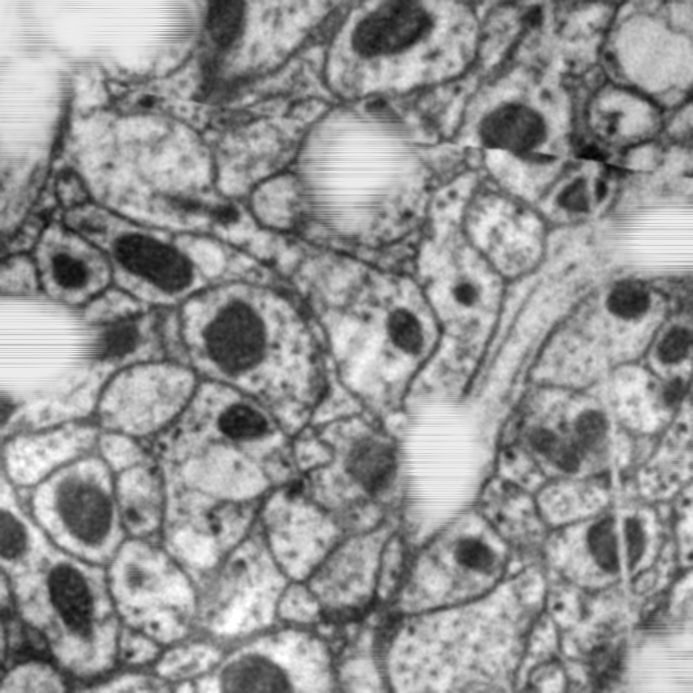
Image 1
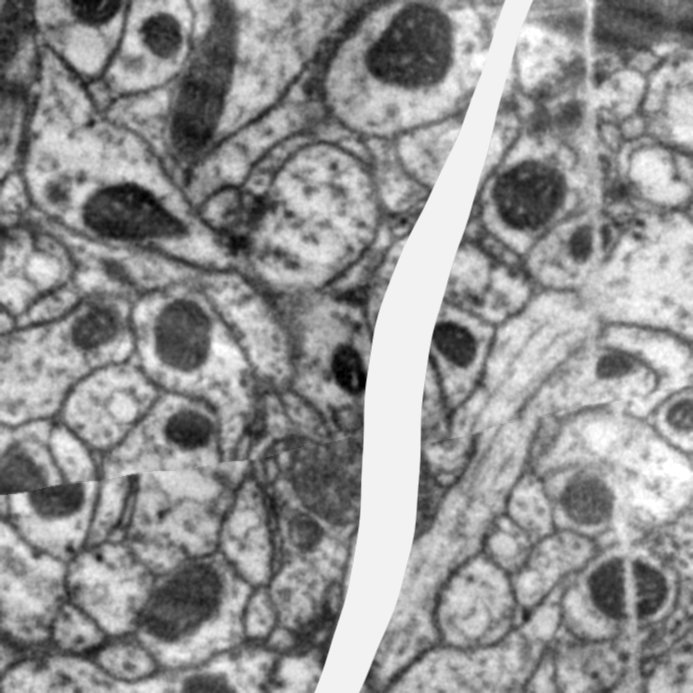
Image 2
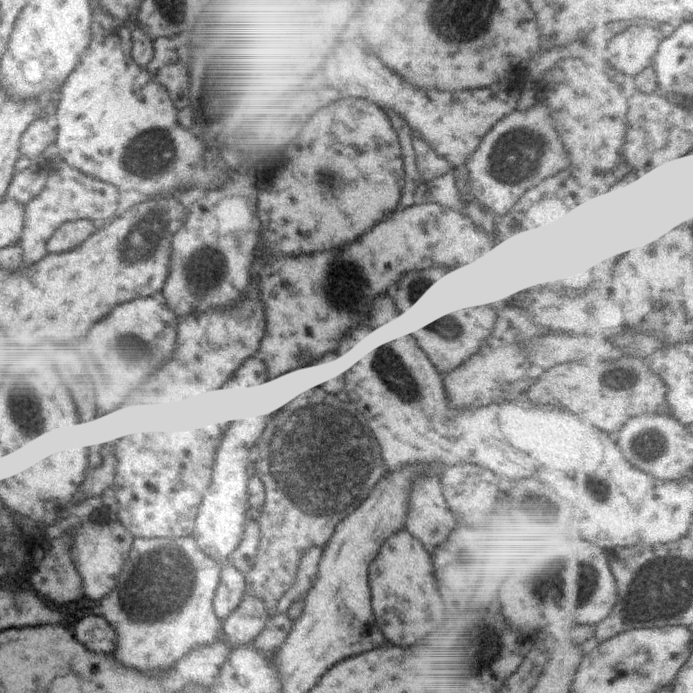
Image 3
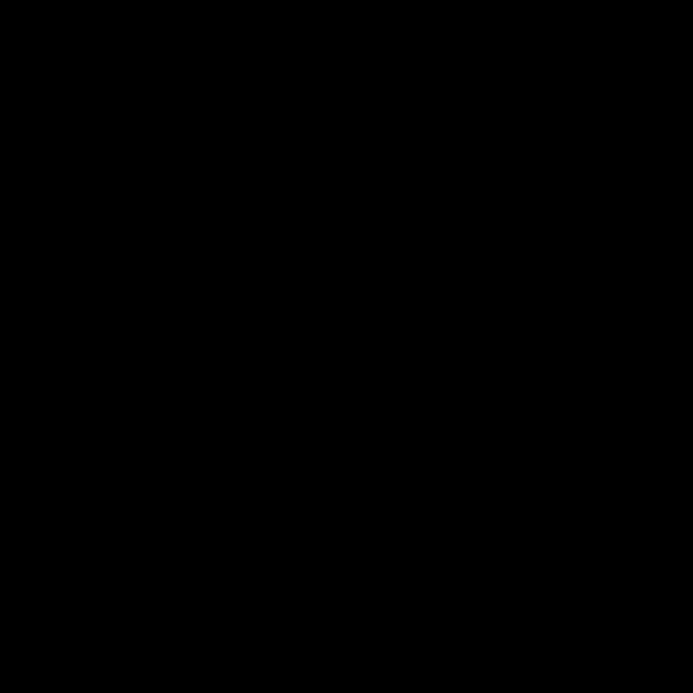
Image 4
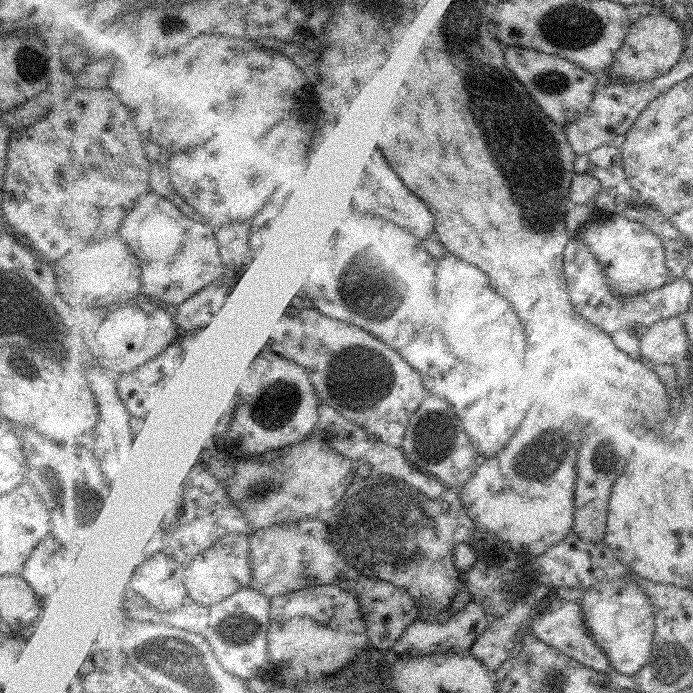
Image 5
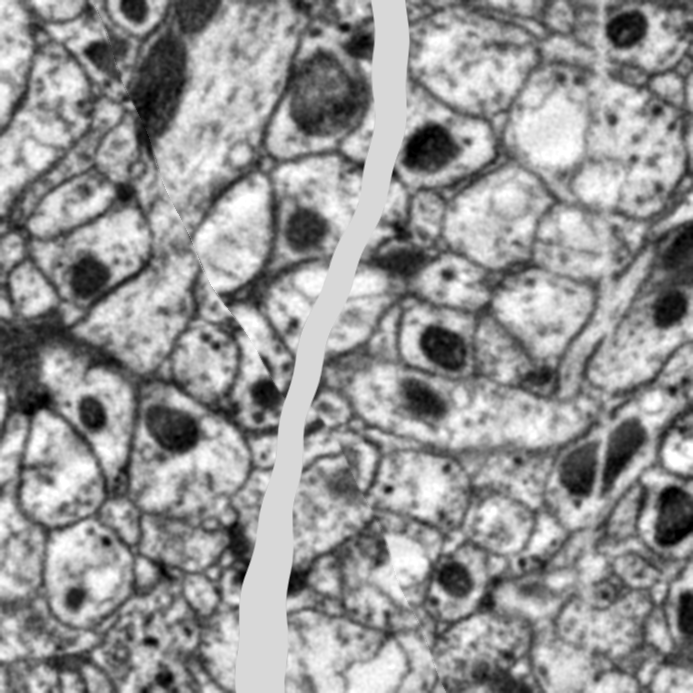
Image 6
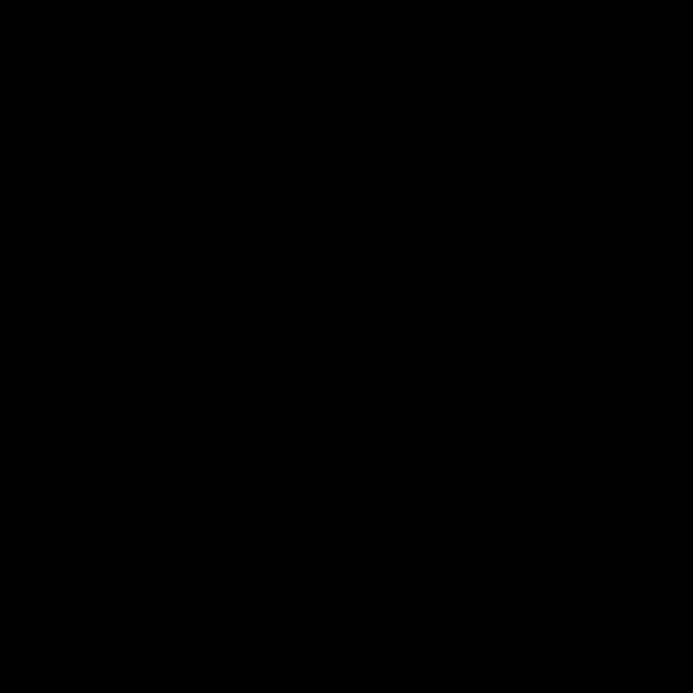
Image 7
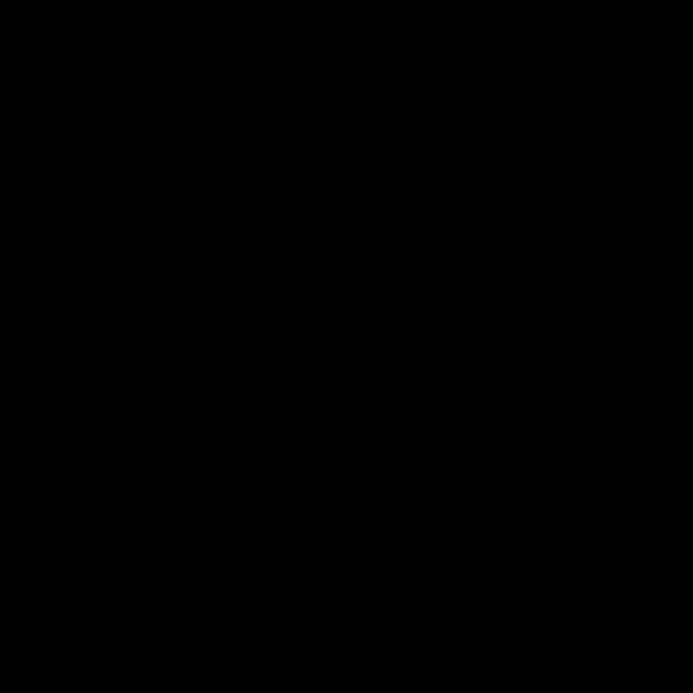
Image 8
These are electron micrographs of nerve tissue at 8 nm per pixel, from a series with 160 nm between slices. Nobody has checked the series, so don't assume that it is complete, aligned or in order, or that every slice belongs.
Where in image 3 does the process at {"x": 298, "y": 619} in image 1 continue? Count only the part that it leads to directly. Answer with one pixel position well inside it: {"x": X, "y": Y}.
{"x": 233, "y": 583}

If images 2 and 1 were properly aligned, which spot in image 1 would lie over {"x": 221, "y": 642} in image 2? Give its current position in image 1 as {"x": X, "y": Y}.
{"x": 259, "y": 632}

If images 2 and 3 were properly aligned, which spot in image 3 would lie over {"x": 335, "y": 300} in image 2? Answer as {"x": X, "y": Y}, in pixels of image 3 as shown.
{"x": 368, "y": 260}

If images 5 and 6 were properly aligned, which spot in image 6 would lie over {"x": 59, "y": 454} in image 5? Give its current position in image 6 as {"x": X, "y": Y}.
{"x": 616, "y": 419}

